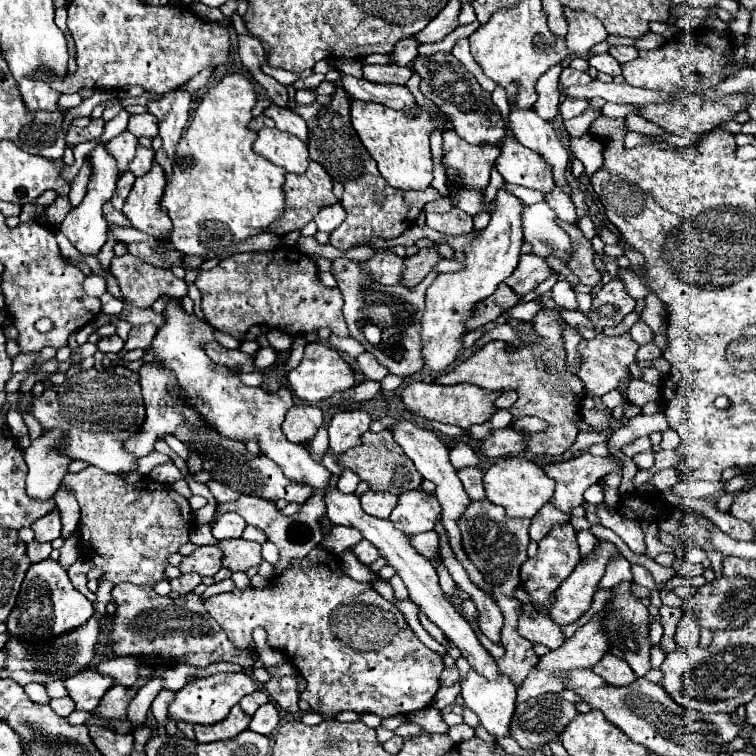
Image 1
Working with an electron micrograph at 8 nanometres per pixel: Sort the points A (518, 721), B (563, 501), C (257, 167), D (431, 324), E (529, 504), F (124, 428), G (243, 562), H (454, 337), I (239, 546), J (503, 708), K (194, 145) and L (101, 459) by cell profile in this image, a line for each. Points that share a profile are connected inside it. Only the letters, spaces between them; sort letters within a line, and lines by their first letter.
A
B
C K
D H
E
F L
G I
J

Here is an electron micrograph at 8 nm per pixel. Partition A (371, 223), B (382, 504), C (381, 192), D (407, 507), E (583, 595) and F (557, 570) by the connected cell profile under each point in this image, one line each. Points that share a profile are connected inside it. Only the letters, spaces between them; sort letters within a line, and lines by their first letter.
A C
B
D
E
F

